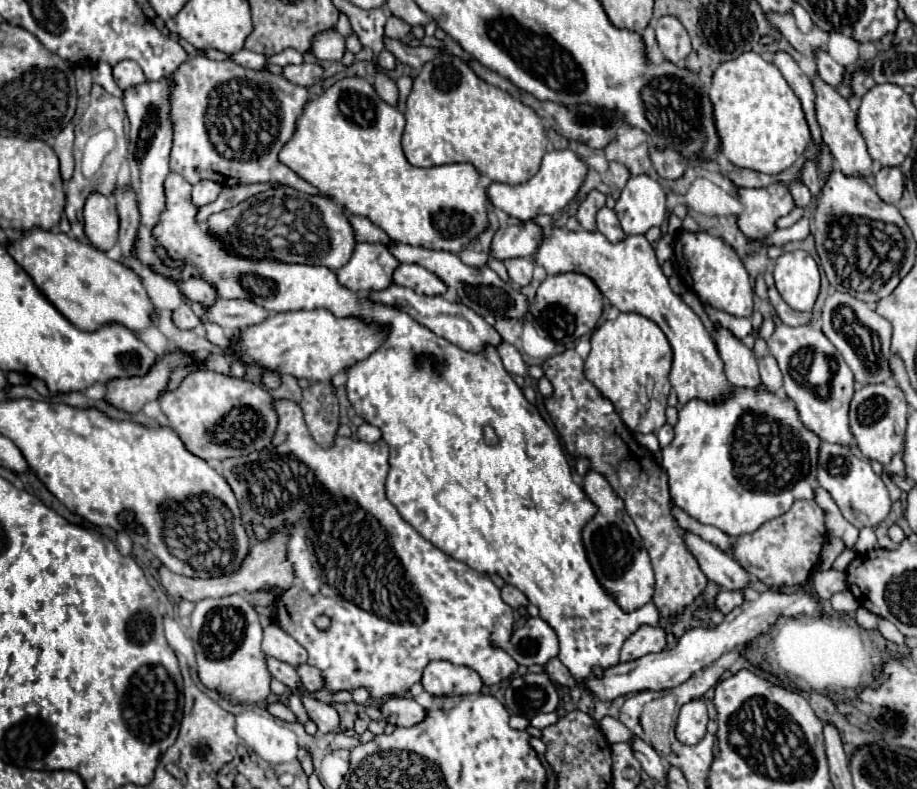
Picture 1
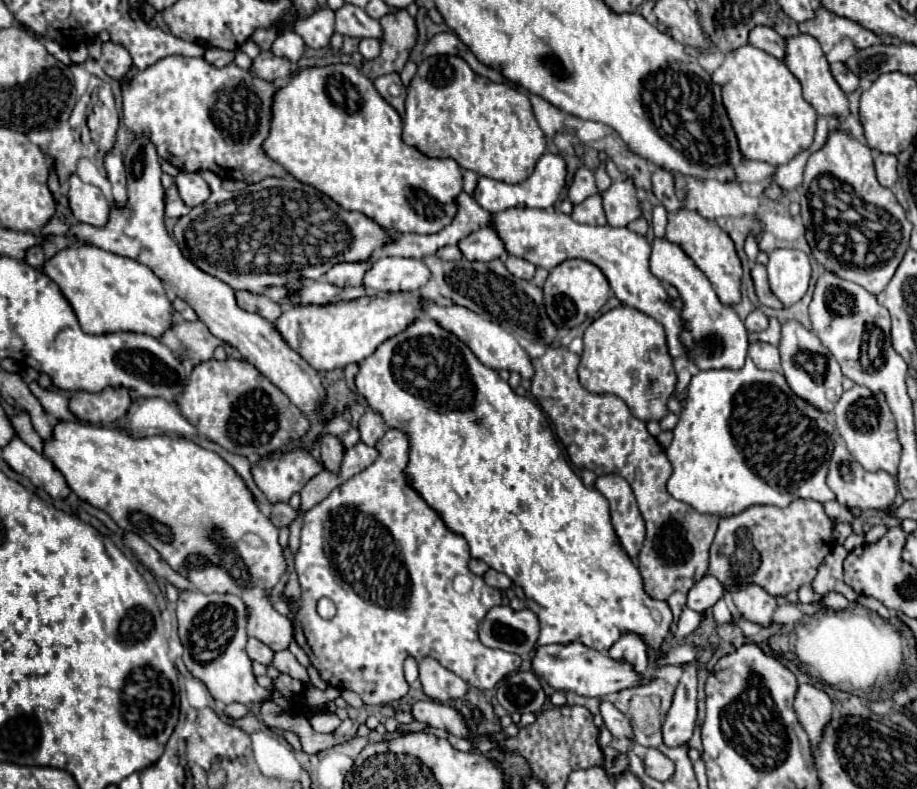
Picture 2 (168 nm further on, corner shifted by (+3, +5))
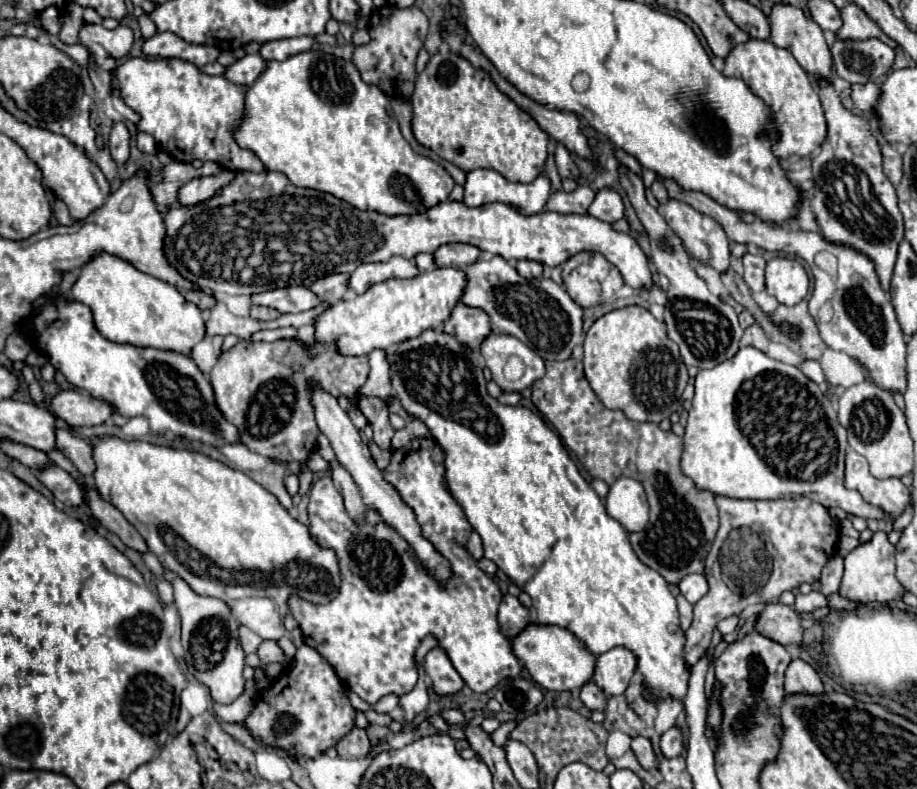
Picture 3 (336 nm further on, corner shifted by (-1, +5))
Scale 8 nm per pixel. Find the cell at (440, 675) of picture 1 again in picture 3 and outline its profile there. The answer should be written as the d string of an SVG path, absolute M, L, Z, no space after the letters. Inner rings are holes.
M434 647L424 659L424 671L432 679L432 687L438 695L452 695L464 687L462 677L454 669L450 657L442 647Z

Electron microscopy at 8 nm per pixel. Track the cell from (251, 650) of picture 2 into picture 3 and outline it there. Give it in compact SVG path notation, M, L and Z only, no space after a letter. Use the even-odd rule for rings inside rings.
M240 625L238 627L238 633L240 633L240 645L242 645L242 649L246 651L246 653L254 653L256 649L258 649L258 645L260 645L260 637L256 637L256 633L252 633L248 627L244 627L244 625Z

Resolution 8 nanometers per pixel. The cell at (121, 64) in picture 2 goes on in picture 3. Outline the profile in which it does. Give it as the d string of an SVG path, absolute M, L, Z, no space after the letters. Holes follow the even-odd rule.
M84 21L78 33L78 41L86 45L96 57L112 55L114 59L120 59L130 53L134 33L126 25L118 25L116 29L104 29L102 25L92 25Z

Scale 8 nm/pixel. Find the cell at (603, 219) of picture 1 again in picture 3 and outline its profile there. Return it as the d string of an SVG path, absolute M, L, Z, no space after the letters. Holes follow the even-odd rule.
M578 185L574 191L554 191L550 199L546 201L548 211L558 211L558 213L578 213L586 215L588 205L592 203L594 191L588 185Z

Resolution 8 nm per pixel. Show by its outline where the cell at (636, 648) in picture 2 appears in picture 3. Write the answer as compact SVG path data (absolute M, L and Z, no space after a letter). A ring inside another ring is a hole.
M616 647L596 657L596 667L592 681L608 695L622 695L630 683L636 669L636 657L624 649Z

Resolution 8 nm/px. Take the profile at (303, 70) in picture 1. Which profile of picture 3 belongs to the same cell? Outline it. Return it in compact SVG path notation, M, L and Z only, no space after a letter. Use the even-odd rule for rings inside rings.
M244 55L242 59L226 67L224 77L236 85L248 87L258 77L260 69L264 69L264 59L260 55Z

